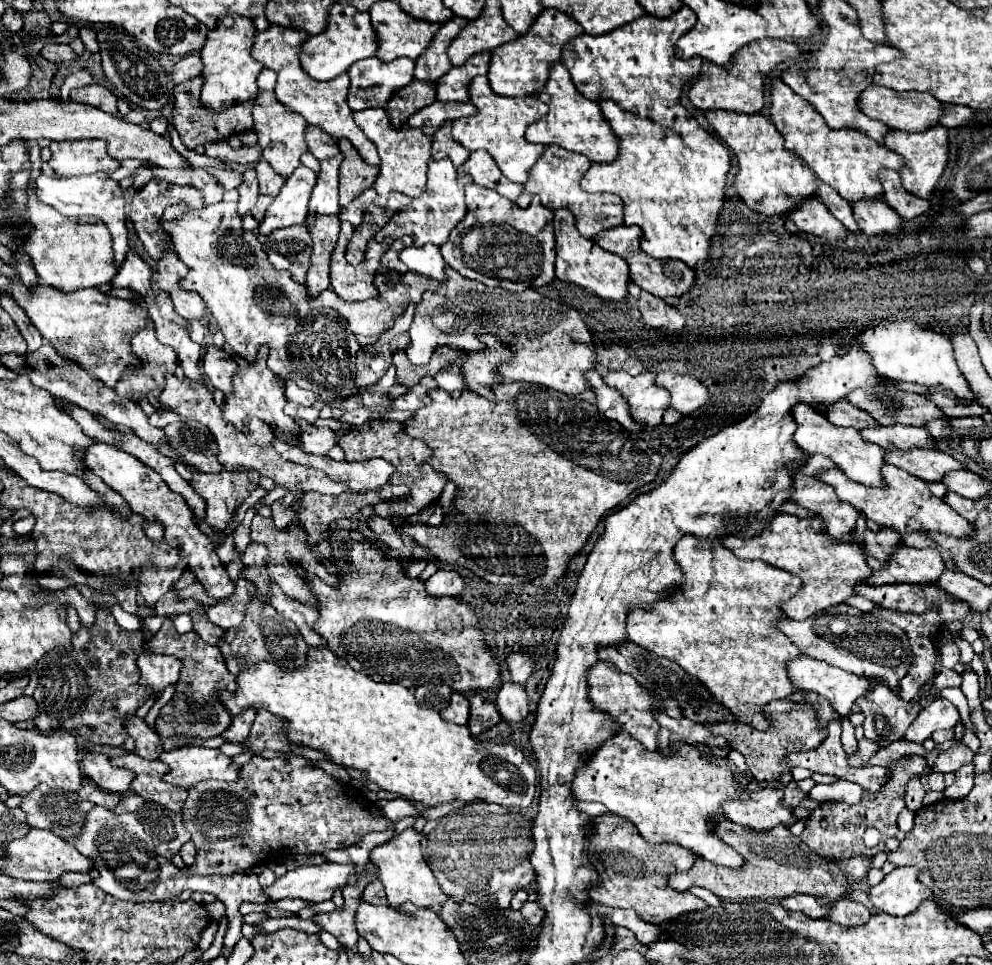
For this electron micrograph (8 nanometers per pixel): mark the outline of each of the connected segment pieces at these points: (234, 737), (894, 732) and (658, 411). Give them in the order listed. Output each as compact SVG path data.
M244 709L244 713L238 713L230 725L228 733L220 735L225 741L229 743L240 743L244 741L244 737L250 733L250 727L254 723L256 713L252 713L252 709Z
M872 681L874 689L868 699L858 699L864 713L864 737L876 741L880 749L888 747L892 741L900 741L912 721L918 717L920 705L900 701L884 683Z
M610 371L604 381L618 389L624 399L630 403L632 415L646 423L648 427L656 427L662 423L664 413L670 409L670 397L668 391L660 389L654 381L652 371L644 371L636 377L624 373L624 371Z

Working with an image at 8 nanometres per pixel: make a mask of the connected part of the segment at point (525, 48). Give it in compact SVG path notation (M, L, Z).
M544 9L526 35L494 49L488 71L490 87L502 97L538 95L546 83L546 77L550 75L550 65L560 61L562 47L582 33L584 29L580 29L580 25L576 25L576 21L572 21L572 17L566 13L560 13L558 9Z

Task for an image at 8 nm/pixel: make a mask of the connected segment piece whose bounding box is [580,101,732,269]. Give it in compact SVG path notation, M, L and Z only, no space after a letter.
M600 101L600 109L602 109L604 117L608 117L608 121L610 121L614 133L618 135L620 153L618 153L616 161L612 161L612 163L592 163L592 167L588 169L588 173L584 175L584 179L582 179L580 185L582 185L584 191L588 191L588 193L614 193L614 195L622 197L622 201L624 201L624 225L638 225L638 227L642 229L640 247L644 249L644 253L648 253L648 255L654 257L654 259L678 259L678 261L686 263L688 267L696 269L696 267L700 267L700 265L704 265L704 263L710 261L708 249L710 249L710 241L712 241L712 237L714 237L714 233L716 233L716 227L718 227L718 215L720 215L722 205L724 205L724 201L726 201L726 191L724 191L724 189L726 189L726 177L728 177L728 171L730 171L732 165L730 165L728 149L726 149L714 135L710 135L708 131L704 131L704 129L696 123L696 119L686 117L684 113L680 115L678 107L682 107L682 105L674 105L674 109L676 109L676 127L666 127L666 125L656 125L656 121L642 119L642 117L632 115L632 113L626 113L626 111L618 109L618 105L614 105L612 101Z

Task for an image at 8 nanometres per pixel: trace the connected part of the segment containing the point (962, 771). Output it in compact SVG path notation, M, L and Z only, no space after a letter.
M974 764L964 765L956 771L956 781L954 785L944 789L946 799L958 799L958 797L966 797L974 785L975 769Z

